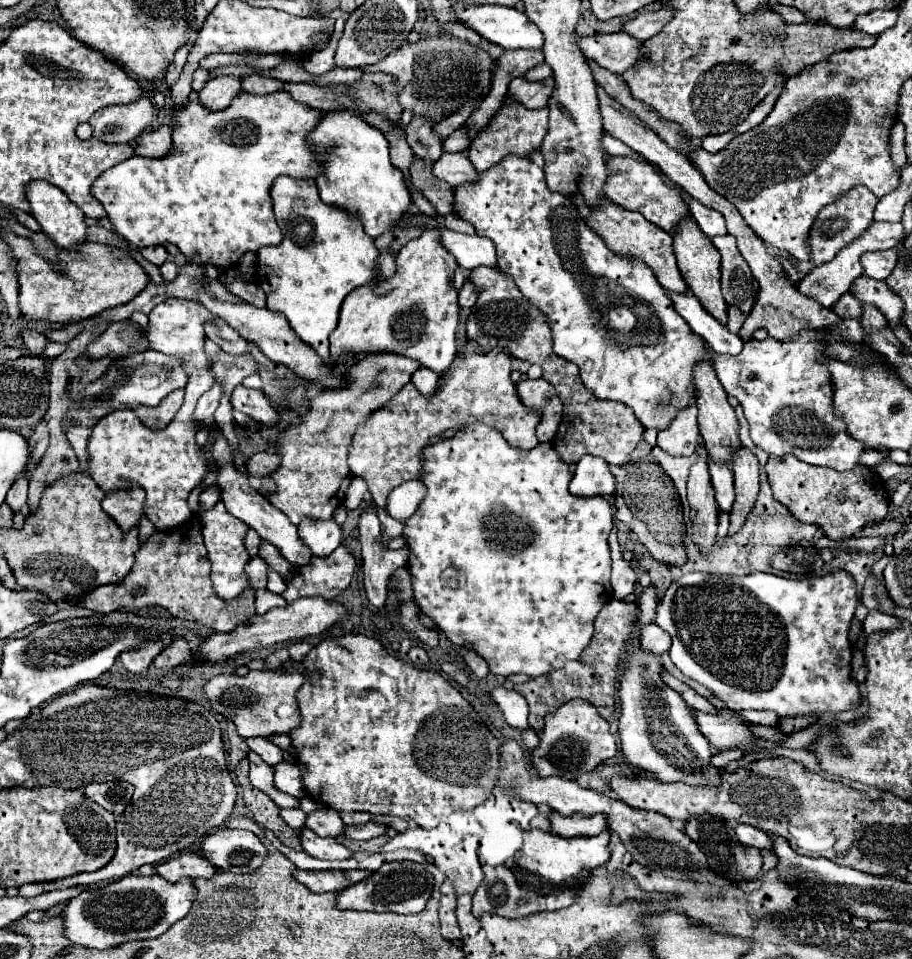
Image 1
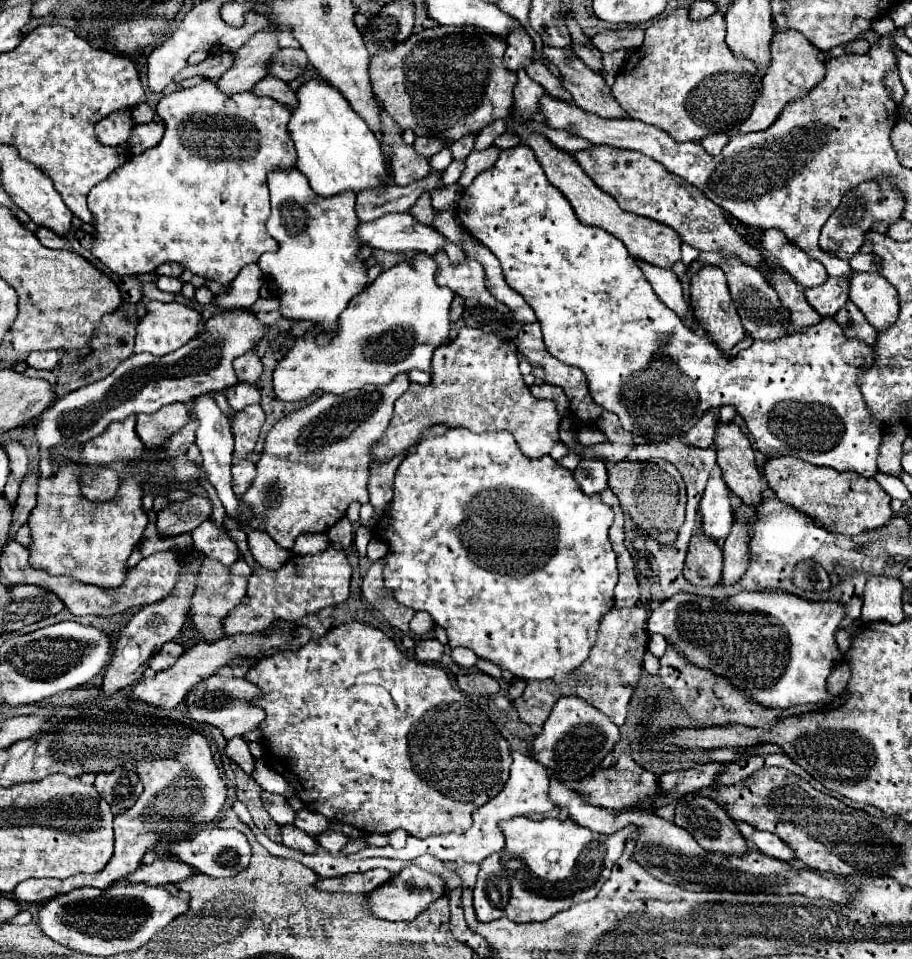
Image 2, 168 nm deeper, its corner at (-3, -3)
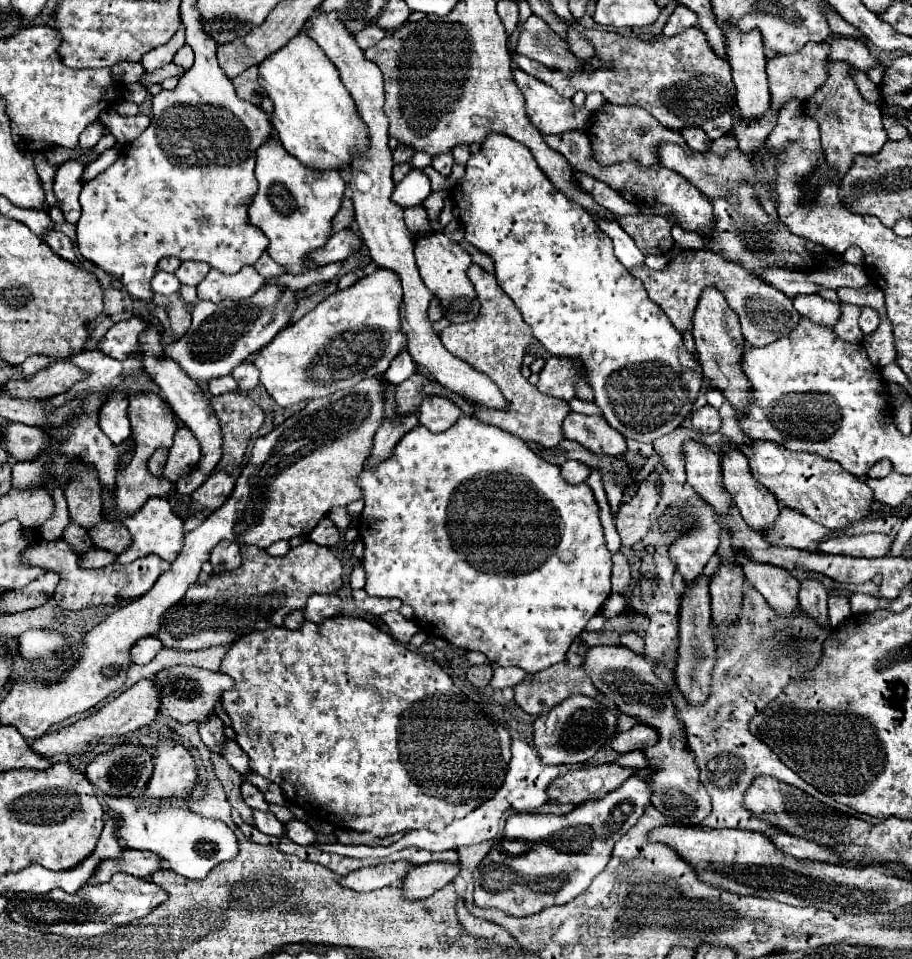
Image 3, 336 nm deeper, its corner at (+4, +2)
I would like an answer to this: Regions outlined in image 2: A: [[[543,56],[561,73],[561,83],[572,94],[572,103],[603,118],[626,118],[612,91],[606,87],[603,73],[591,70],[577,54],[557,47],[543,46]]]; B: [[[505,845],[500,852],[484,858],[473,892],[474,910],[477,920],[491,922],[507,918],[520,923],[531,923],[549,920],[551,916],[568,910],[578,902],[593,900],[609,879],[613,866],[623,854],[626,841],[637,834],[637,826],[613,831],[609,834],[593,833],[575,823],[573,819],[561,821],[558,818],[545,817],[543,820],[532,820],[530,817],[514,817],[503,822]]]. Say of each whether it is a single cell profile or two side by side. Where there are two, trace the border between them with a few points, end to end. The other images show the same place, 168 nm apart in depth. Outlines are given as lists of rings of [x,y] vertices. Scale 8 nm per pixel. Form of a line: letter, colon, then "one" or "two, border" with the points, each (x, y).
A: one
B: one

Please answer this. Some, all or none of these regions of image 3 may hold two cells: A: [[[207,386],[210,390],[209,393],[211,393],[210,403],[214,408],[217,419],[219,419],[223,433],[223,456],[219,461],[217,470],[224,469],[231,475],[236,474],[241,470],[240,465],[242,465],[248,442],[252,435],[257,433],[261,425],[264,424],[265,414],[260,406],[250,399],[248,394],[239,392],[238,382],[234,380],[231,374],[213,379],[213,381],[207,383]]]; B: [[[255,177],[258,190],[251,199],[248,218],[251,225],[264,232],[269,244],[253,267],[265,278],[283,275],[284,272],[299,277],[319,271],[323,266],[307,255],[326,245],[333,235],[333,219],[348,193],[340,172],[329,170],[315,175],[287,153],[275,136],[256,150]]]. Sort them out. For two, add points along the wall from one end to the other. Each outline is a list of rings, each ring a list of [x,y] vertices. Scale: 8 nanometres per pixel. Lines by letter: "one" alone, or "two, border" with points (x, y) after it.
A: two, border (238, 392), (226, 392), (211, 396)
B: two, border (265, 252), (275, 261), (285, 271)

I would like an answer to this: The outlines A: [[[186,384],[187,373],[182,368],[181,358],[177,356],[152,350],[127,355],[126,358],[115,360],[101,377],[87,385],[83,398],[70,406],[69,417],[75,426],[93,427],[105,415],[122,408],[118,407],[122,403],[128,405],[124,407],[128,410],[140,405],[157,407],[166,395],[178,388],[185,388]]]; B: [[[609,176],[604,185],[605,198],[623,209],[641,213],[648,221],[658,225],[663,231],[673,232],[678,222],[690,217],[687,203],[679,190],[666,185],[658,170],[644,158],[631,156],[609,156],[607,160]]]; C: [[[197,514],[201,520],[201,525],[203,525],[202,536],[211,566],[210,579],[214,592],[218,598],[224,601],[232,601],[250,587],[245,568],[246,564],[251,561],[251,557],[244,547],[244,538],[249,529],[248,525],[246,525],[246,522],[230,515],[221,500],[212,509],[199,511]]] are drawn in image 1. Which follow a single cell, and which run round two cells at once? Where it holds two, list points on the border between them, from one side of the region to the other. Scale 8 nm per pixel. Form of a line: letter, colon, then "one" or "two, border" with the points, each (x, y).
A: one
B: one
C: one

